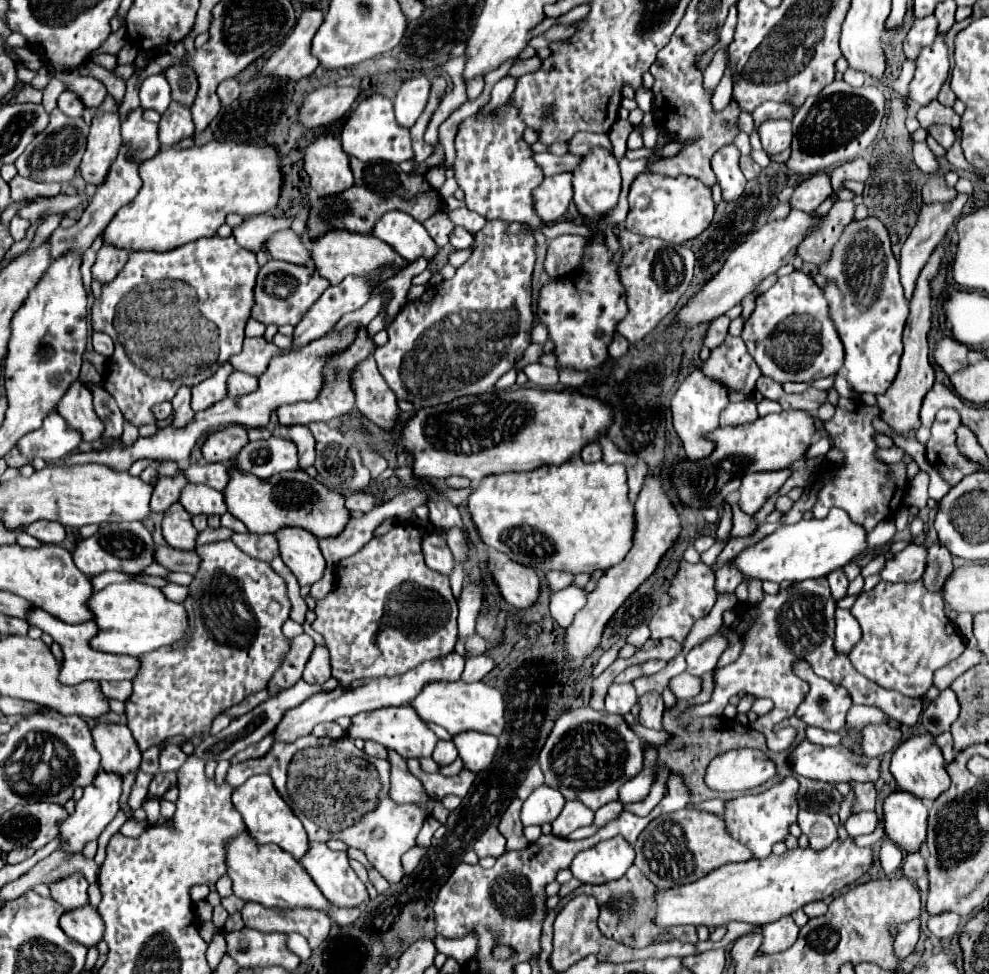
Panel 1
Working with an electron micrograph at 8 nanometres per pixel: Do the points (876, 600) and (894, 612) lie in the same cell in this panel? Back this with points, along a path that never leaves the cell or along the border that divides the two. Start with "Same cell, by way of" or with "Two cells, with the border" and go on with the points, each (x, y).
Same cell, by way of (885, 608)

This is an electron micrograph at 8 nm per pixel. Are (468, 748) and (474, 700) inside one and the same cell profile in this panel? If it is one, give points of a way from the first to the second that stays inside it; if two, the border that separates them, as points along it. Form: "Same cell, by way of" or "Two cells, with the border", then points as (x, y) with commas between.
Two cells, with the border (453, 736), (456, 736), (457, 734), (462, 734), (463, 732), (477, 731), (485, 734), (492, 734), (493, 736), (498, 737)

